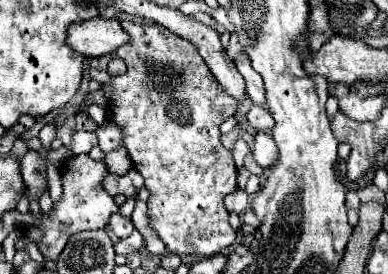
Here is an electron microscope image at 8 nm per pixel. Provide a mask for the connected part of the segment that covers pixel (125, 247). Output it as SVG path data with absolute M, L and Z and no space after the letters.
M134 231L130 237L126 237L126 239L118 239L118 241L114 243L114 251L116 251L116 253L122 253L122 255L128 255L128 253L138 251L142 245L144 245L142 235L140 235L138 231Z

